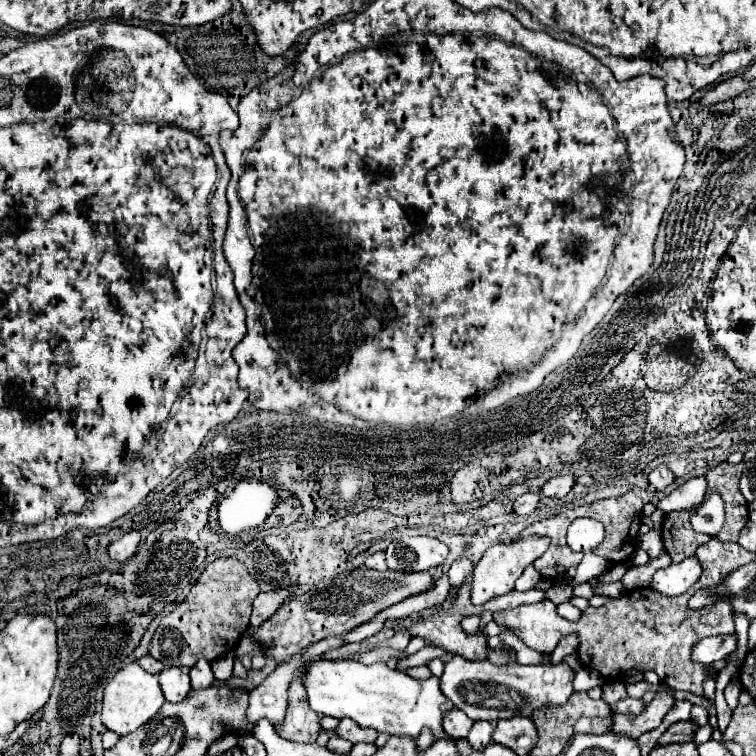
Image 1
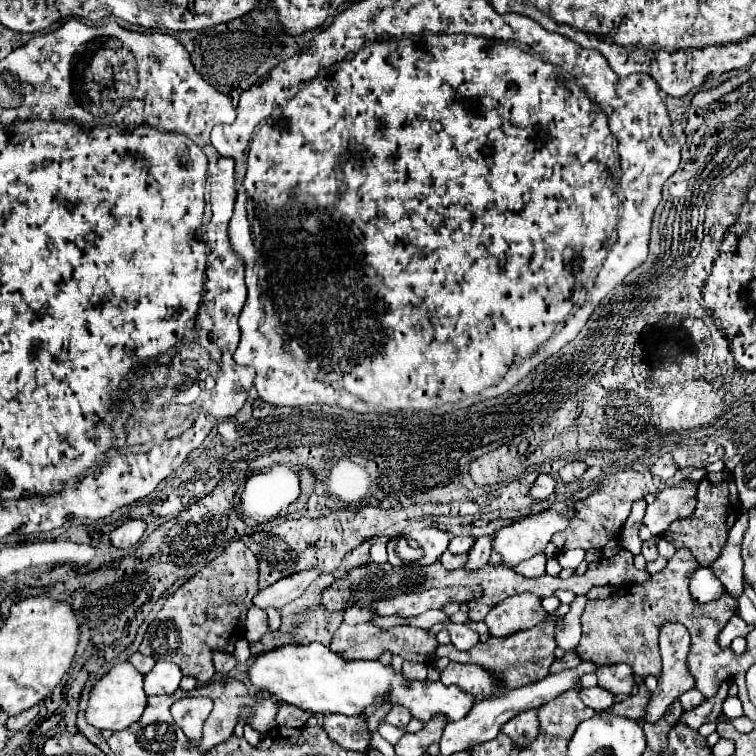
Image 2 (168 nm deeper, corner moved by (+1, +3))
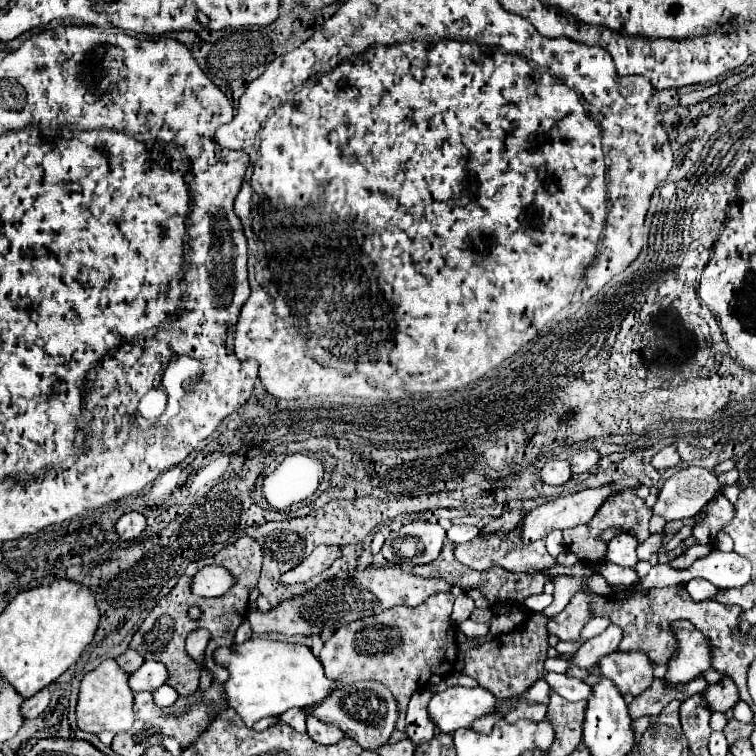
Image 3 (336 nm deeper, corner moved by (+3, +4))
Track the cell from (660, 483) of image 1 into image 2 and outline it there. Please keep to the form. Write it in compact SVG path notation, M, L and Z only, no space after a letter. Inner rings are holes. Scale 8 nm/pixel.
M671 454L661 456L661 458L651 466L651 474L653 474L655 478L663 480L663 482L669 480L669 478L673 478L675 472L677 472L677 464L675 464L675 460L673 460Z

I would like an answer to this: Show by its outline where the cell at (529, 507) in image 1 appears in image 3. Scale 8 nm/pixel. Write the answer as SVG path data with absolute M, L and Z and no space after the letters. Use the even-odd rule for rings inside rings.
M547 461L541 469L541 481L547 485L563 485L571 477L569 461Z

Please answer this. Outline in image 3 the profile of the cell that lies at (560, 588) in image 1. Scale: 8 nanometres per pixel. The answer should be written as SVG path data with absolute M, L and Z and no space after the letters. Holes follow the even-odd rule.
M445 545L441 555L433 561L433 563L427 563L427 565L421 565L421 567L413 567L411 569L413 575L417 577L423 577L423 579L433 579L433 577L443 577L447 583L451 585L459 585L461 591L465 595L469 595L471 599L475 599L475 605L477 609L487 609L489 605L497 605L497 603L505 603L505 601L511 601L511 603L523 603L527 597L535 595L535 593L541 593L543 591L543 585L547 583L547 575L545 573L509 573L505 571L503 567L491 567L487 571L473 571L461 563L457 563L457 559L453 559L453 545Z

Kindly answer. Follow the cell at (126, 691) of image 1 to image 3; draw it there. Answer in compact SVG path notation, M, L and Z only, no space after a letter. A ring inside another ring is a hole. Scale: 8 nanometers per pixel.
M107 659L97 669L87 673L79 687L79 703L77 703L77 725L89 733L101 731L129 731L133 725L133 691L129 687L129 673L125 673L117 661Z

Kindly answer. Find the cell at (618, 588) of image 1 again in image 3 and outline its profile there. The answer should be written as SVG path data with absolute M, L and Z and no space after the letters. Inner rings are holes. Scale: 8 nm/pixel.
M531 613L521 627L513 629L507 635L499 635L481 647L473 647L469 651L459 651L457 661L463 663L463 675L473 677L483 689L497 695L497 699L507 699L509 695L517 695L531 687L545 671L543 661L547 659L547 623L551 617L543 613Z

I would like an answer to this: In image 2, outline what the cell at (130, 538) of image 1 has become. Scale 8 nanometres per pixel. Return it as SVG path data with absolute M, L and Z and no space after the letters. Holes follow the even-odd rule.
M127 520L117 530L111 532L111 542L117 548L129 548L141 540L145 528L147 528L145 520Z

